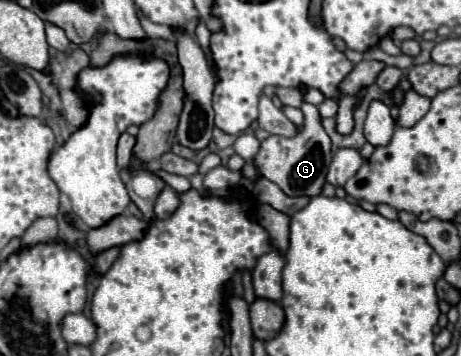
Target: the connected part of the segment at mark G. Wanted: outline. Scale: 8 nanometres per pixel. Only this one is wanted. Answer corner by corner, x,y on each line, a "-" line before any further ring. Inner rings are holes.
302,104
300,110
304,112
304,126
302,130
294,136
294,138
282,138
282,136
268,136
258,154
254,156
254,168
258,172
260,178
266,178
270,182
274,182
276,186
280,186
280,190
284,190
284,194
288,196
320,196
320,190
326,184
326,172
332,160
330,154
330,138
322,128
322,118
318,114
318,108
312,104

